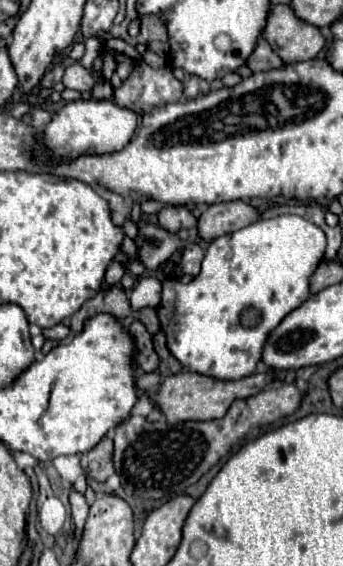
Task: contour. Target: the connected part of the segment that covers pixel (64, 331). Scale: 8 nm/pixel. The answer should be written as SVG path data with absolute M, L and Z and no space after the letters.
M59 323L59 325L51 327L51 329L43 329L45 339L55 339L55 341L63 341L69 333L71 333L71 329L67 325L63 325L63 323Z

